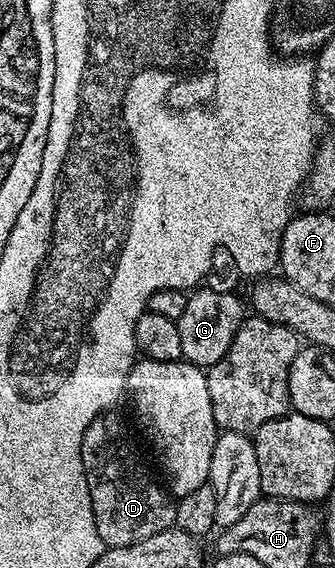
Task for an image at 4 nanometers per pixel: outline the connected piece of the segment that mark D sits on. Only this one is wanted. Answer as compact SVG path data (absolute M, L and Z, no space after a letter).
M109 411L93 419L83 436L80 454L87 475L95 527L107 548L129 546L175 526L177 509L167 490L152 479L130 439L124 421Z

